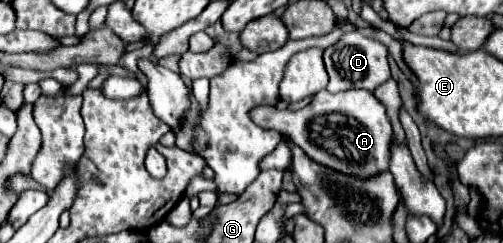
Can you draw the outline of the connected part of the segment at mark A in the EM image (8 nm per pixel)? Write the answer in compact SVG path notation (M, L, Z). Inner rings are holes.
M354 88L336 94L320 90L314 94L312 102L298 112L256 106L250 116L258 126L274 128L280 134L290 136L302 150L306 150L306 154L310 154L310 158L324 166L332 166L334 170L370 176L388 168L392 126L386 118L384 106L368 90Z

